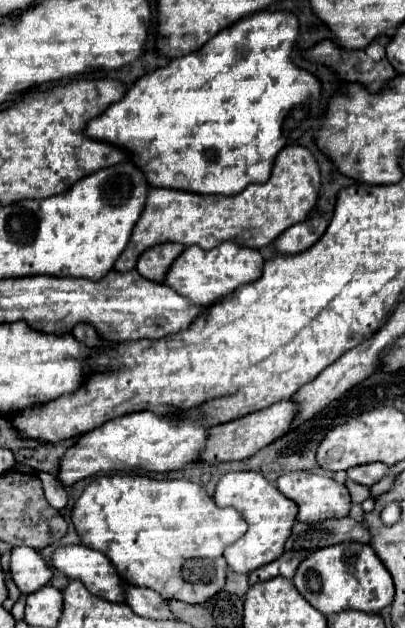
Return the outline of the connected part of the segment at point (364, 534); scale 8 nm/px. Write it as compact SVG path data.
M344 517L344 519L338 519L338 521L324 521L324 523L318 523L318 525L296 523L290 539L286 541L286 551L284 551L284 555L278 557L276 561L272 561L272 563L268 563L268 565L252 571L252 573L250 573L250 585L260 583L260 581L268 581L268 579L278 577L278 575L292 579L294 573L296 573L296 569L298 569L298 565L300 565L310 553L314 553L316 549L322 549L322 547L326 547L326 545L340 543L340 541L360 541L360 543L368 543L368 541L370 541L370 533L368 533L368 529L364 527L364 523L358 523L358 521L350 519L350 517Z

